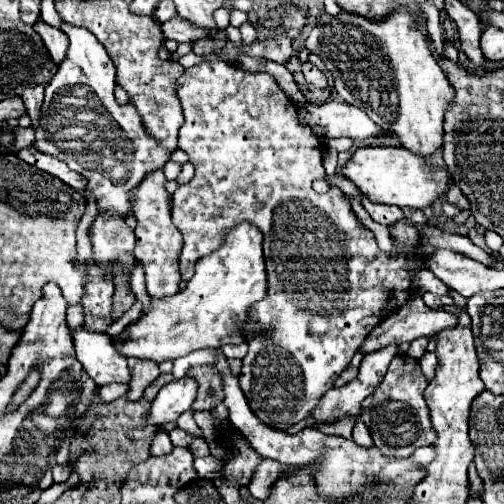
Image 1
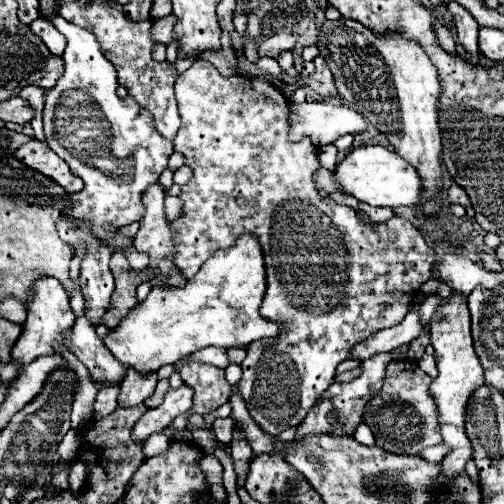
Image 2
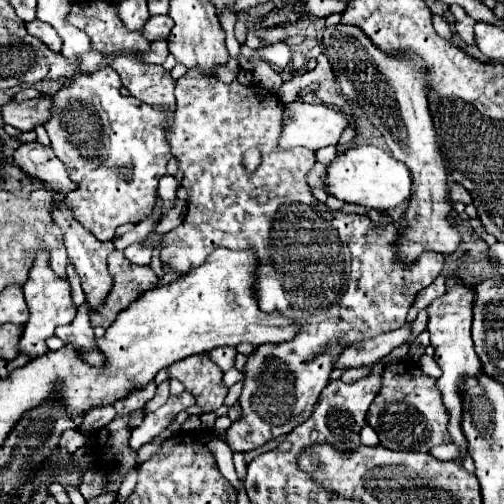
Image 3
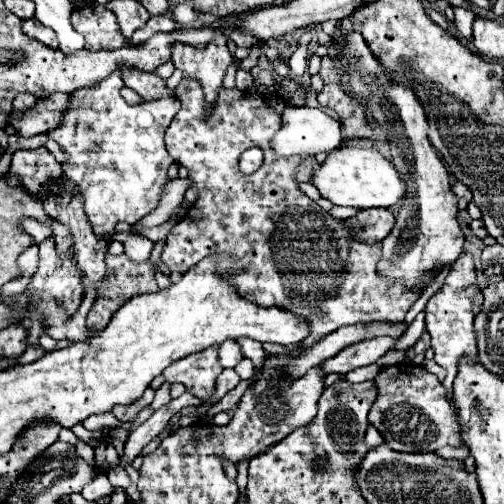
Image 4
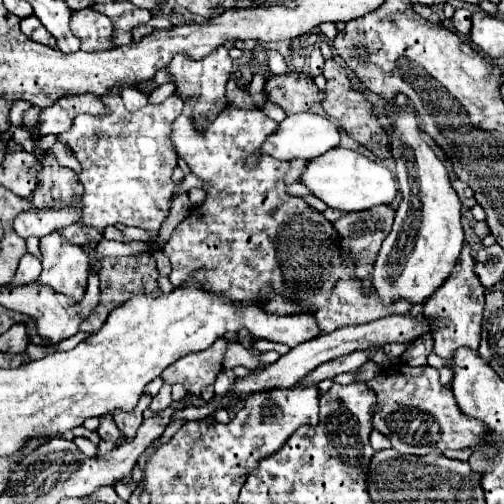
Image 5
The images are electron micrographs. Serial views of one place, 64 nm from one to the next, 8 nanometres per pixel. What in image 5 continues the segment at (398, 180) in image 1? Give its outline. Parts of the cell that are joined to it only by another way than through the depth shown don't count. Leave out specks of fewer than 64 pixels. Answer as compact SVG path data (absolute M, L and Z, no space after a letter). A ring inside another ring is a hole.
M332 148L326 154L312 158L306 164L300 182L324 204L344 212L360 212L378 204L392 204L396 196L396 180L382 162L368 160L362 154L344 148Z

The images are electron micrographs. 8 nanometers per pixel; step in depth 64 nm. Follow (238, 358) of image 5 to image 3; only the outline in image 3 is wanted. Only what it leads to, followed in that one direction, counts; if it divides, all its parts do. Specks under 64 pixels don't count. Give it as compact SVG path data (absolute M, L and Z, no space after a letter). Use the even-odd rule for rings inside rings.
M220 346L216 350L210 352L210 358L222 368L222 370L230 370L234 366L234 360L236 360L236 348L234 346Z

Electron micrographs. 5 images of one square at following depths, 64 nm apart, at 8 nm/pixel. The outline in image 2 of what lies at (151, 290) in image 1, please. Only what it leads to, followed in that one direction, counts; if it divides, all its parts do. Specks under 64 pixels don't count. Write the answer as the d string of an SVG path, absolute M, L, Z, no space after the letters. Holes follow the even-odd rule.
M154 184L144 194L144 206L146 214L140 220L140 230L134 238L134 246L140 252L146 252L150 256L150 262L156 264L164 258L172 260L172 232L170 224L164 216L164 190L160 184Z

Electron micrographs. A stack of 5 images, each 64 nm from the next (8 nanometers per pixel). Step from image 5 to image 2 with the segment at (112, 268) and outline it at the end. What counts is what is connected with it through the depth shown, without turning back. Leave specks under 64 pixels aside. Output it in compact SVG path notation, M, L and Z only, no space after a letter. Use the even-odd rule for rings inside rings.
M114 252L112 254L110 270L112 270L114 280L116 280L116 290L112 294L110 308L104 314L102 324L108 326L108 328L114 328L114 324L118 324L122 320L122 316L138 304L136 288L142 282L148 282L150 272L148 272L148 268L142 270L142 272L130 268L130 264L128 264L128 260L126 260L126 256L122 252Z

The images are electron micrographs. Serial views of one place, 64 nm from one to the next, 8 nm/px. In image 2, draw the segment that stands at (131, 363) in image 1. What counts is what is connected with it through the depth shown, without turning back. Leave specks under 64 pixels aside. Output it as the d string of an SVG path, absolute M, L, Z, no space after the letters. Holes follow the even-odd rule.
M130 370L124 378L124 382L120 384L120 396L118 396L118 406L138 406L142 404L146 398L152 396L154 388L156 388L156 374L146 374L142 376L136 370Z

